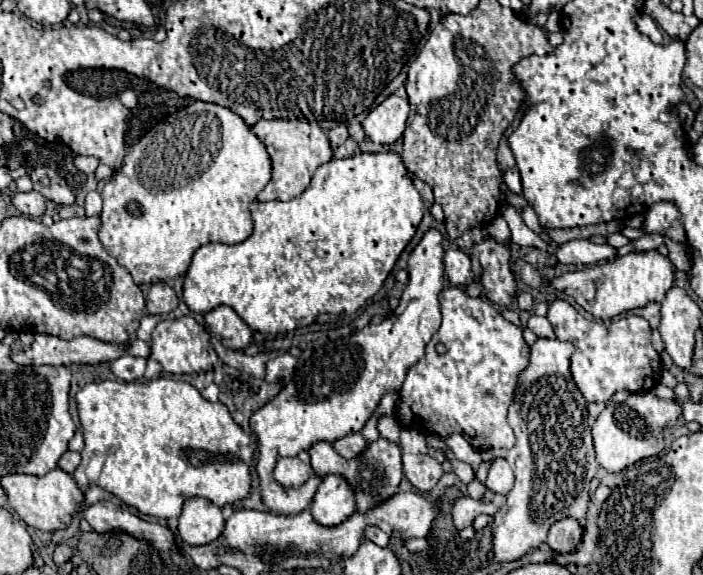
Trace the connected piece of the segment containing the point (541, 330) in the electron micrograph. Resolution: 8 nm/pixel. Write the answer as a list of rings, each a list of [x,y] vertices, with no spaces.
[[[532,315],[528,319],[528,329],[536,335],[536,337],[554,337],[554,331],[552,331],[552,325],[546,317],[538,317],[538,315]]]

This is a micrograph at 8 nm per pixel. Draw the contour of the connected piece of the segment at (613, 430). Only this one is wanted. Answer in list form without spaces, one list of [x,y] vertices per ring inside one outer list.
[[[634,393],[622,403],[608,403],[592,425],[596,461],[612,471],[624,471],[628,465],[654,457],[664,449],[664,433],[678,421],[680,407],[674,401],[656,399],[652,393]]]

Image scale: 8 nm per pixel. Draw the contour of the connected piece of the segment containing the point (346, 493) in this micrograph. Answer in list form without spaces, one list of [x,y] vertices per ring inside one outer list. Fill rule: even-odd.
[[[326,475],[310,503],[310,513],[324,527],[344,523],[354,513],[354,495],[348,483],[338,475]]]

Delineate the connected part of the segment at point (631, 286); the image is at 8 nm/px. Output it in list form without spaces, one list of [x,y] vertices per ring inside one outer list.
[[[658,249],[652,251],[630,251],[628,255],[616,257],[606,263],[598,263],[594,267],[586,267],[580,271],[570,271],[560,277],[554,277],[550,283],[576,299],[580,307],[592,313],[596,319],[610,319],[624,311],[644,307],[652,301],[660,303],[664,299],[664,291],[672,287],[674,267],[672,261],[662,255]]]

